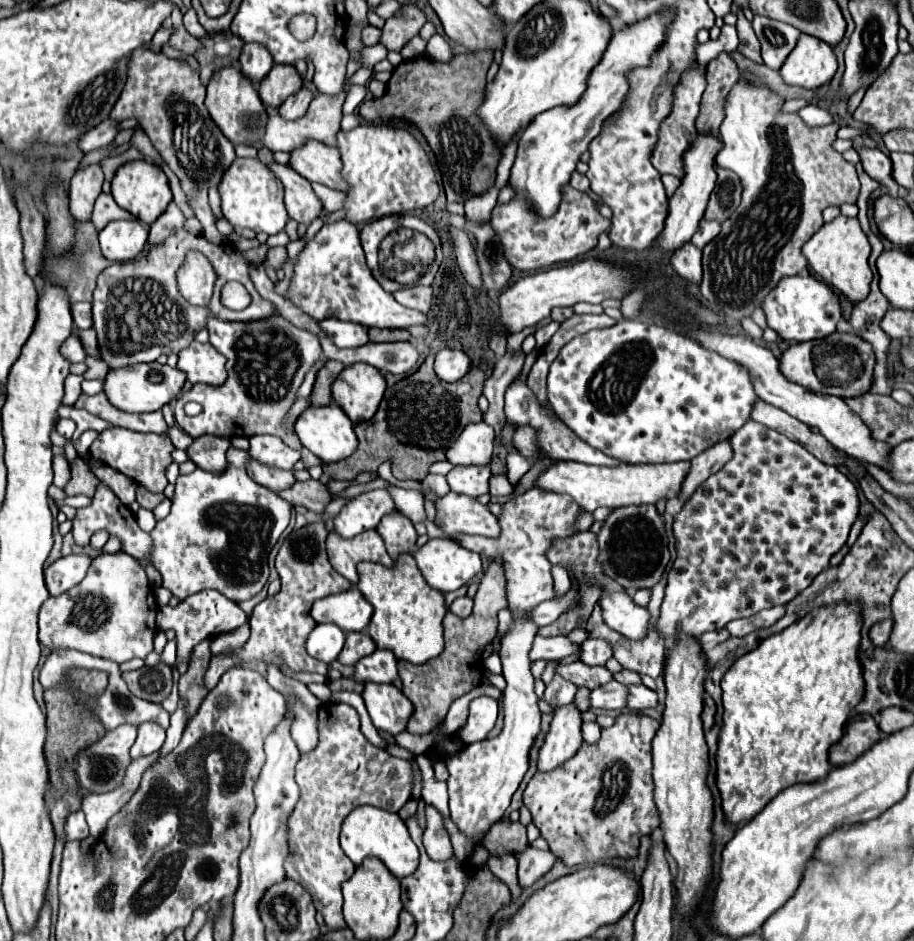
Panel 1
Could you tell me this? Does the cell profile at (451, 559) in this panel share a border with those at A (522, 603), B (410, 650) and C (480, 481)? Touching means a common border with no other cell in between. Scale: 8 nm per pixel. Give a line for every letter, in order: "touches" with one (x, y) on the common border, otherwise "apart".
A: touches (466, 547)
B: touches (423, 575)
C: apart

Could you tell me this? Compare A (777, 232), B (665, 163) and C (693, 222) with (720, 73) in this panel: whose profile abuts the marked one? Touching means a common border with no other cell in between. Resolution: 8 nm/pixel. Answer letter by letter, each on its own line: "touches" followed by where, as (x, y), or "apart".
A: touches (725, 107)
B: touches (700, 103)
C: touches (709, 135)

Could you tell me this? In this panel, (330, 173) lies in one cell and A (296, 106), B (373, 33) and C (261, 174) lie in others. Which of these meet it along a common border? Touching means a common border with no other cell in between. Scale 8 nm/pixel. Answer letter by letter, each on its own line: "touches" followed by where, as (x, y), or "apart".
A: apart
B: apart
C: apart

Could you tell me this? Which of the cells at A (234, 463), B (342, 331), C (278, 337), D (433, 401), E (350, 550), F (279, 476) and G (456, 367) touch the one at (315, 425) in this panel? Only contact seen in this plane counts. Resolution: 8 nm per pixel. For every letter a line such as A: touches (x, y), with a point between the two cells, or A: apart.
A: apart
B: apart
C: touches (298, 438)
D: touches (348, 455)
E: apart
F: apart
G: apart

